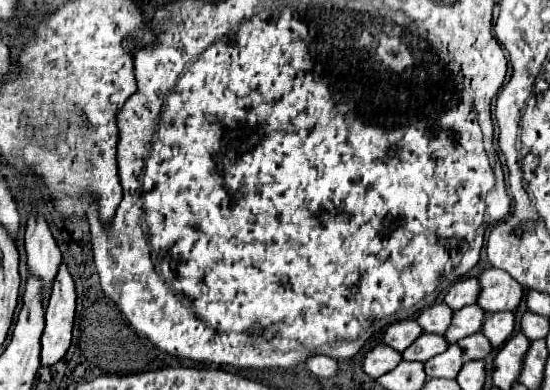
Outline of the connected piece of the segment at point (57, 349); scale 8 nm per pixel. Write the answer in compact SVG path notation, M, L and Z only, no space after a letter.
M65 263L59 265L55 283L47 301L45 331L41 337L41 363L57 363L71 343L75 319L75 283Z

